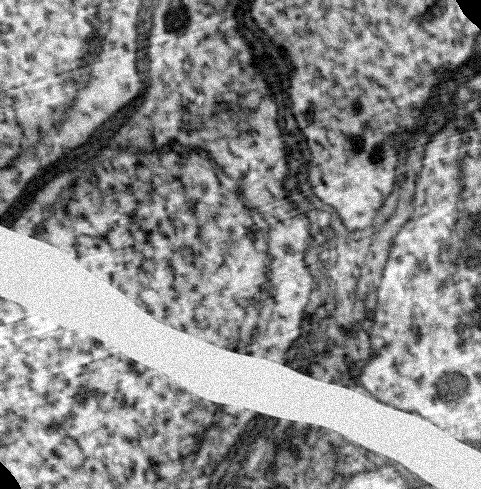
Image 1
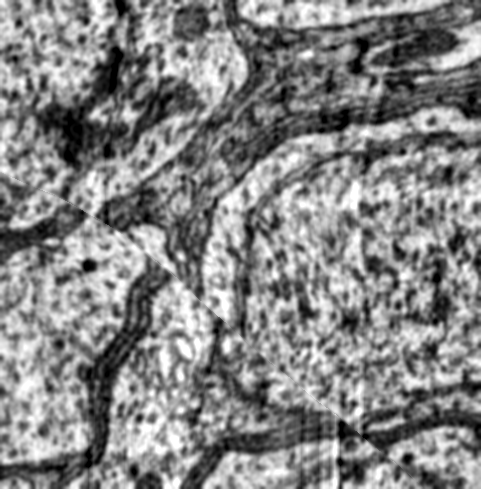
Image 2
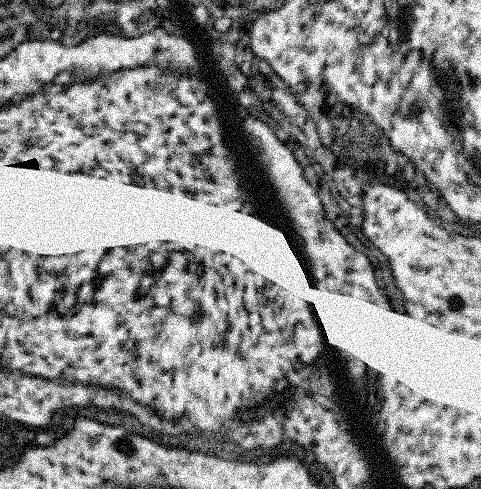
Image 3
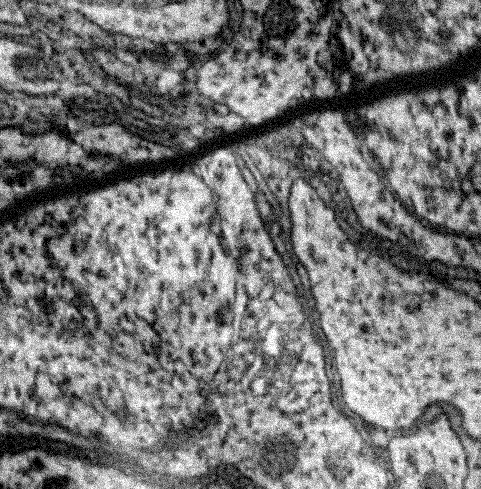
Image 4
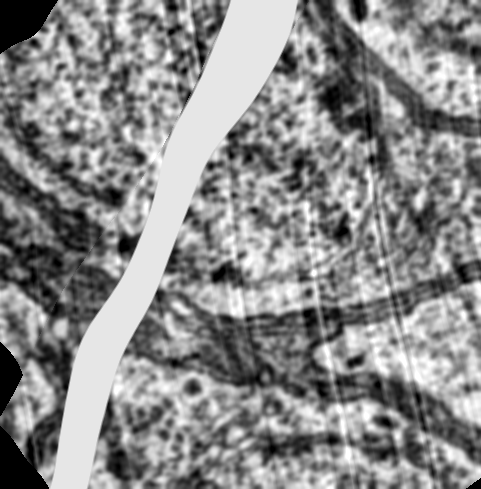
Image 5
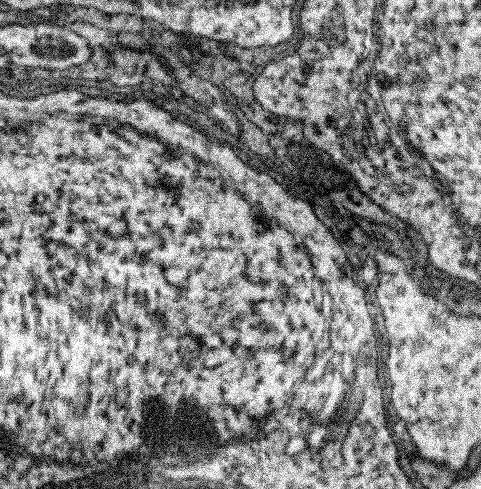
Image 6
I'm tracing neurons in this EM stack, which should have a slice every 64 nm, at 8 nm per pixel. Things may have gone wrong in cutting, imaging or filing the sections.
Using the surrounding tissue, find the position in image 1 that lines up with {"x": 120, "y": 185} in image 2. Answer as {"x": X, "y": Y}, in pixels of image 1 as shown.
{"x": 410, "y": 235}

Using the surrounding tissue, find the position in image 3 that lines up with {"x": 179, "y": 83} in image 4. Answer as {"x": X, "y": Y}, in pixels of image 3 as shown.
{"x": 234, "y": 32}

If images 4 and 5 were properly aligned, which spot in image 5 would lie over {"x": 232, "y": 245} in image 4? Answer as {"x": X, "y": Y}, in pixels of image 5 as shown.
{"x": 300, "y": 274}

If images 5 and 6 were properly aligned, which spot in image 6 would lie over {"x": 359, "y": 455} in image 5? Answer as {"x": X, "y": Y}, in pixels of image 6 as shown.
{"x": 480, "y": 222}

